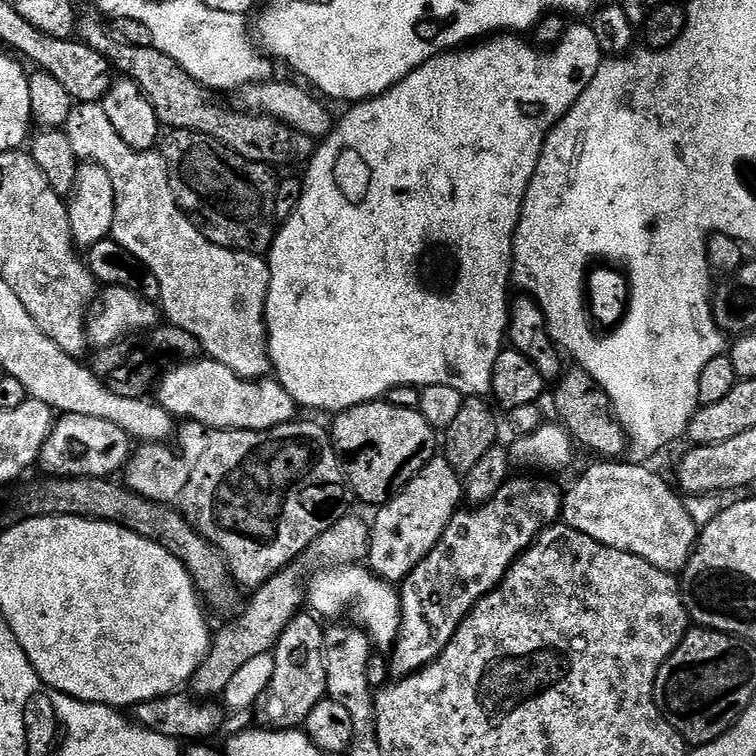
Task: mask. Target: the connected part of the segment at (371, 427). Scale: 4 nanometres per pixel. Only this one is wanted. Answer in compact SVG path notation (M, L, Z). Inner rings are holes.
M384 398L335 413L333 420L332 445L351 495L371 506L391 500L438 452L438 432L419 410L394 406Z

